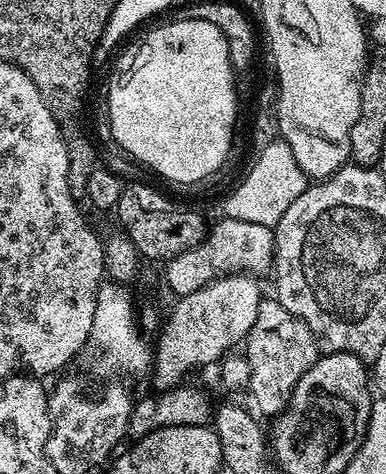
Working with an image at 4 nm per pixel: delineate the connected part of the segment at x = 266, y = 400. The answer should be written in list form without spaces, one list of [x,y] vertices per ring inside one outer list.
[[[265,298],[259,306],[259,314],[255,314],[255,324],[244,338],[244,348],[243,359],[249,363],[247,395],[253,399],[252,411],[261,418],[276,418],[288,406],[299,378],[317,361],[317,340],[291,310],[284,308],[276,298]]]

